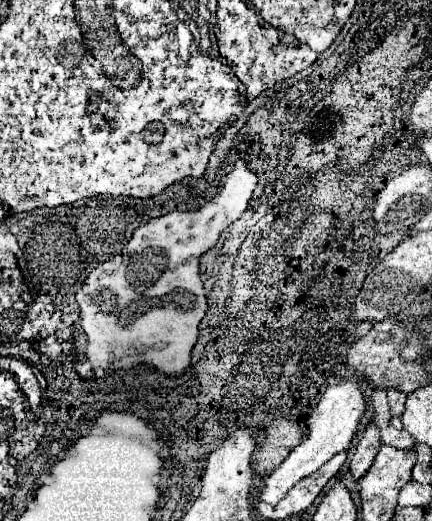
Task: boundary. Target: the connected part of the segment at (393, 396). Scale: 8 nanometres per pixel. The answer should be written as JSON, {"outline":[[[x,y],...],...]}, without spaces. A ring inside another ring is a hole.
{"outline":[[[388,388],[388,402],[390,402],[390,408],[392,408],[392,416],[400,416],[404,412],[404,402],[406,402],[406,394],[402,394],[400,390],[394,390],[394,388]]]}

